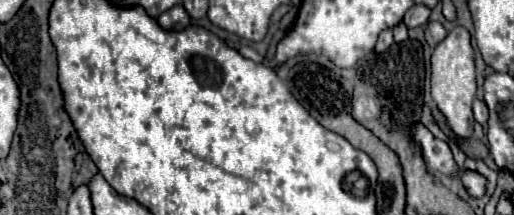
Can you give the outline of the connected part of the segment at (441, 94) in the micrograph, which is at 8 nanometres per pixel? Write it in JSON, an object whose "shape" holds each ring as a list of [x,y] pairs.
{"shape":[[[455,26],[445,40],[441,40],[431,56],[431,96],[437,108],[447,118],[451,130],[459,138],[469,138],[473,134],[473,112],[471,104],[475,100],[477,84],[475,84],[475,64],[473,64],[473,48],[469,32],[463,26]]]}

